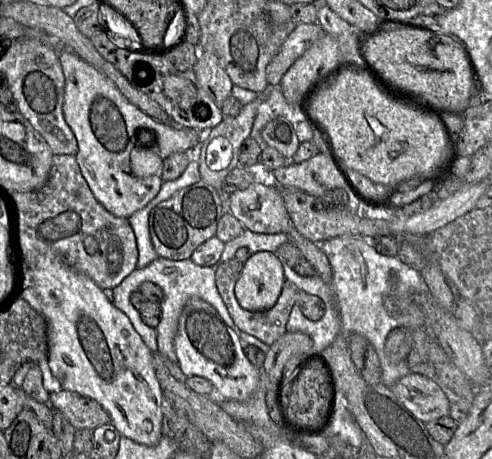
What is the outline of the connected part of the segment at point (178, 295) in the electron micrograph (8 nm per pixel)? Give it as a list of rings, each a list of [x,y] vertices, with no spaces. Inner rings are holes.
[[[158,257],[146,267],[141,269],[136,268],[118,286],[112,289],[114,295],[113,304],[129,318],[135,331],[153,353],[159,353],[172,362],[178,363],[174,339],[178,330],[181,313],[191,298],[199,298],[212,305],[225,323],[238,335],[235,330],[239,330],[239,328],[233,322],[218,292],[215,272],[215,266],[200,266],[195,264],[190,258],[185,260],[170,260]],[[146,281],[159,285],[164,293],[163,300],[159,303],[161,307],[161,319],[156,329],[147,326],[142,321],[139,311],[130,302],[131,293],[137,291],[139,286]]]

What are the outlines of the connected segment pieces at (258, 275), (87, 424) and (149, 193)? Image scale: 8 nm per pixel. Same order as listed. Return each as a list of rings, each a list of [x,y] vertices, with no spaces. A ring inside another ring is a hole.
[[[253,253],[236,282],[236,299],[247,311],[269,310],[276,304],[285,280],[283,263],[276,253]]]
[[[61,389],[50,393],[49,405],[61,412],[76,430],[94,430],[111,423],[108,412],[95,400]]]
[[[71,50],[60,51],[59,61],[65,77],[63,115],[77,140],[75,158],[81,174],[96,200],[108,212],[128,219],[158,194],[164,182],[156,174],[145,178],[132,174],[132,149],[150,142],[157,147],[162,159],[176,152],[195,152],[200,131],[159,123],[130,103],[108,77]]]

